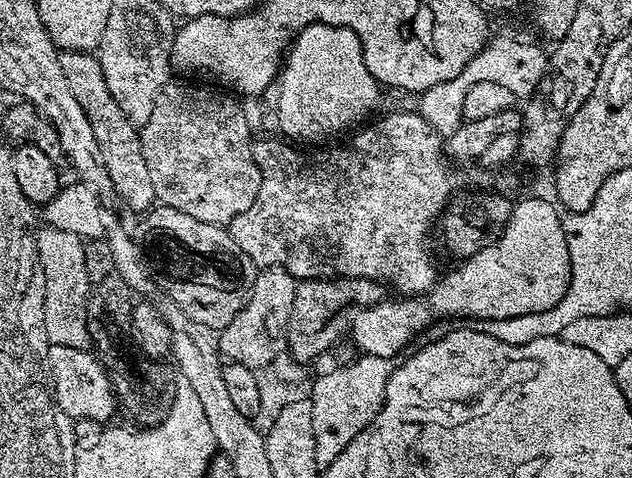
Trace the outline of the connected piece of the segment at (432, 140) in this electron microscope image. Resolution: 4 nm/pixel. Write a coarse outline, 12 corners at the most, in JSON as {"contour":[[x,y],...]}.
{"contour":[[418,112],[253,141],[258,268],[424,294],[460,174]]}

